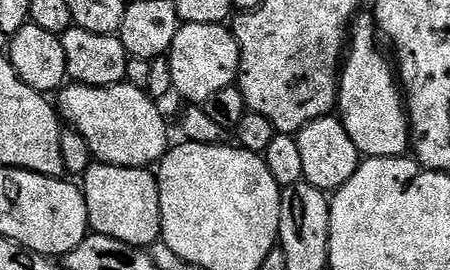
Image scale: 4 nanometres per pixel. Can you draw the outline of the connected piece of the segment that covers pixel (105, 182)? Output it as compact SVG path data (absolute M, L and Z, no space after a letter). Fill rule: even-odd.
M91 162L85 175L81 176L82 195L88 205L90 231L104 237L116 237L116 241L124 241L124 245L148 249L162 238L162 214L160 213L160 189L158 177L153 170L145 167L121 167L111 163Z

